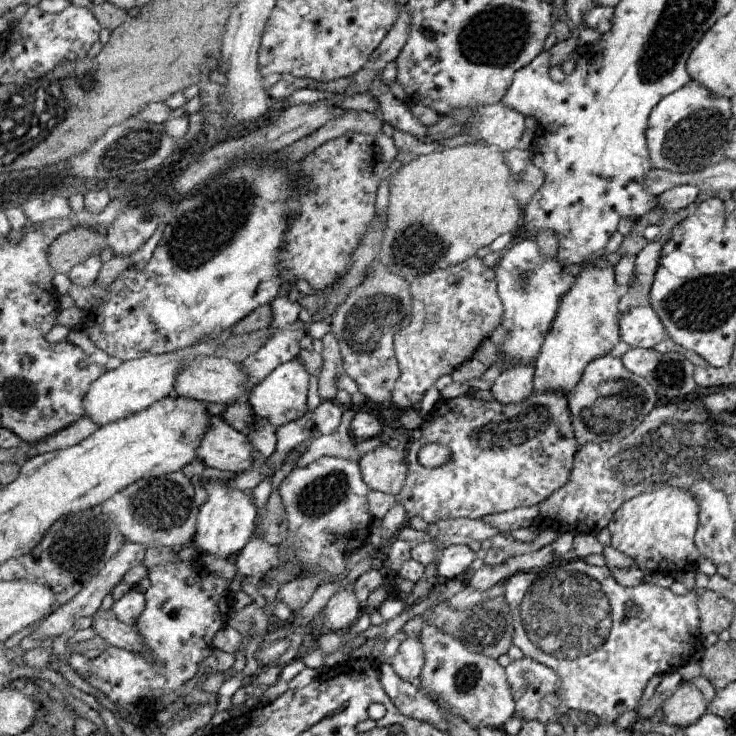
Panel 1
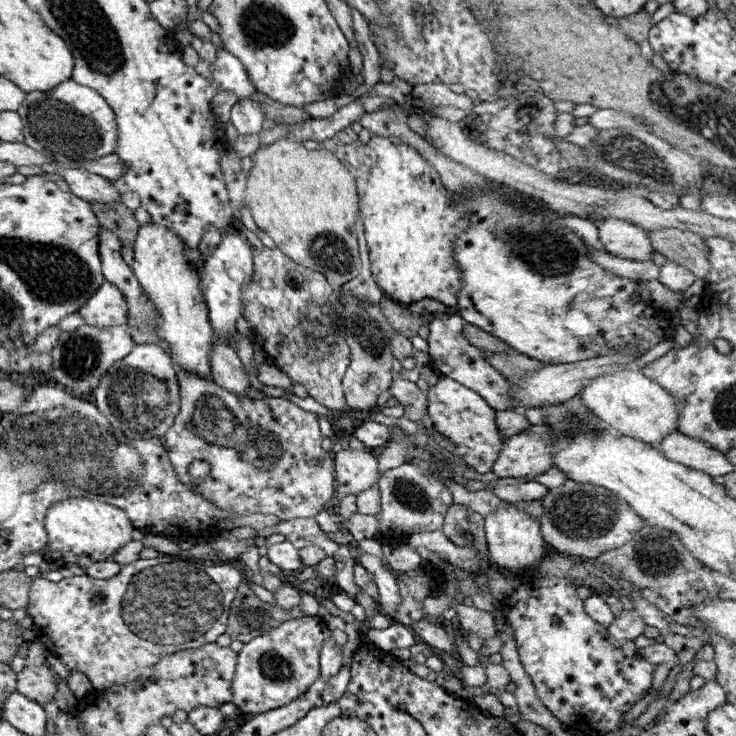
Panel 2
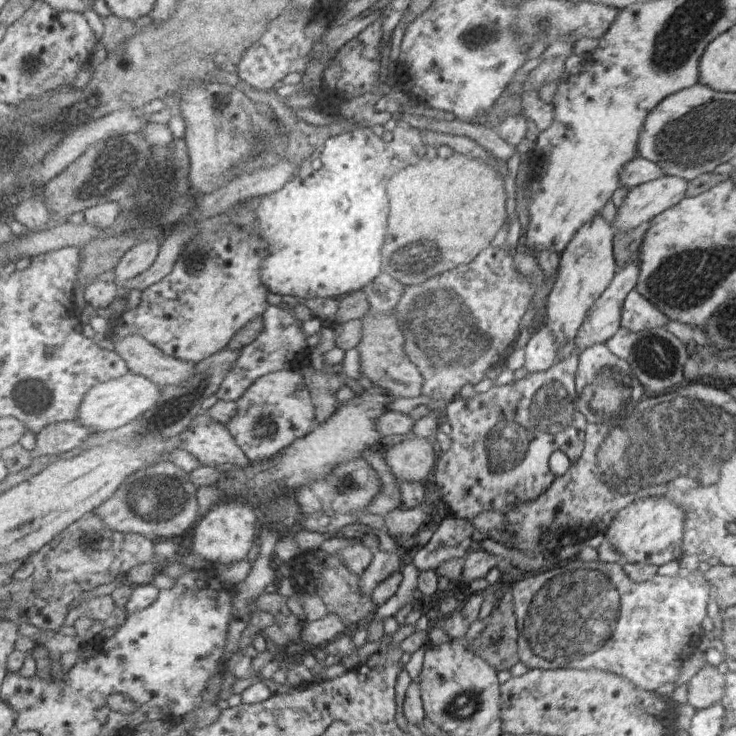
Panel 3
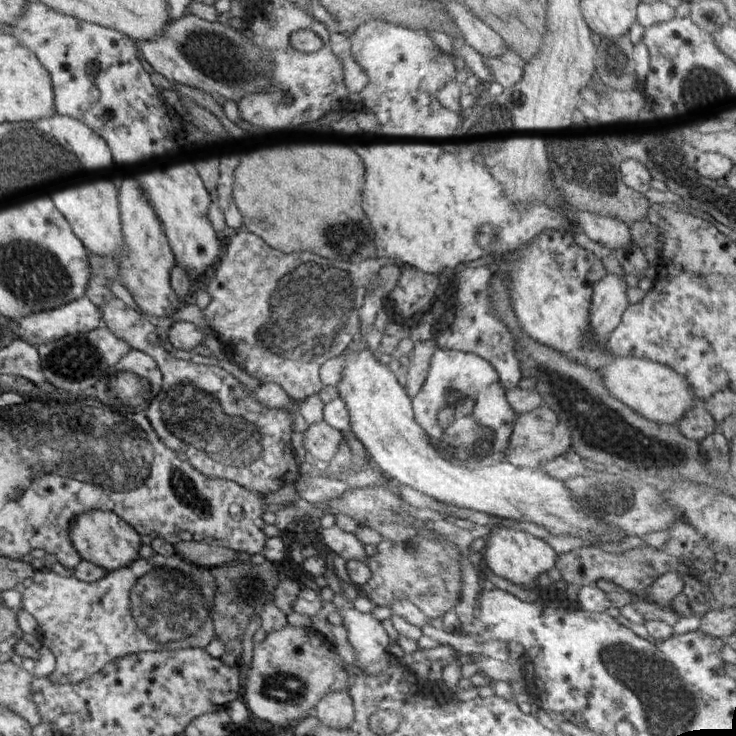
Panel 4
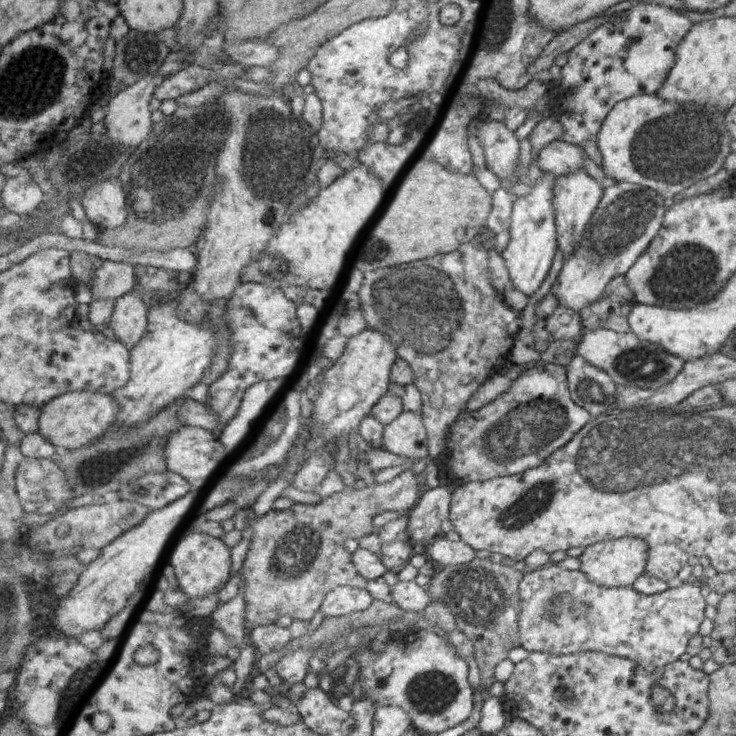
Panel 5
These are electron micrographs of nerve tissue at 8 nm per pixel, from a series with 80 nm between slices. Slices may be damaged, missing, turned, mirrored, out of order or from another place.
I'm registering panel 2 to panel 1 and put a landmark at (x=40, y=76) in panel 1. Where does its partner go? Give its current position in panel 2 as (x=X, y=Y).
(x=712, y=82)

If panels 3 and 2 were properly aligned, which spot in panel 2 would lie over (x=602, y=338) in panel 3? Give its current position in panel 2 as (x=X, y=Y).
(x=142, y=335)

